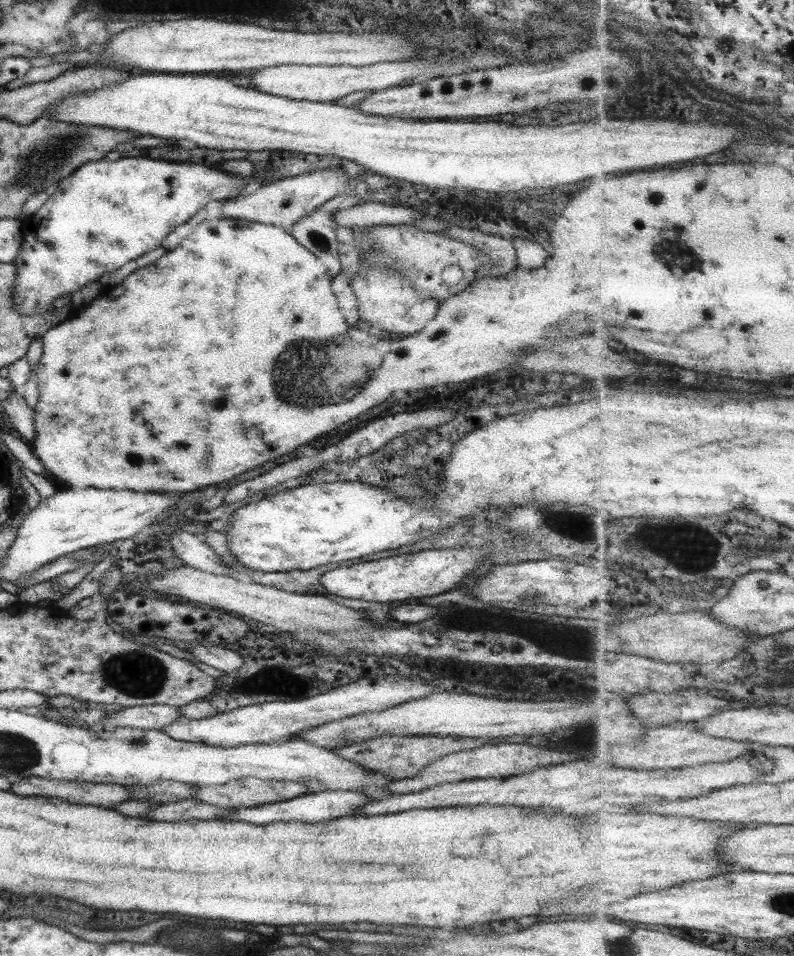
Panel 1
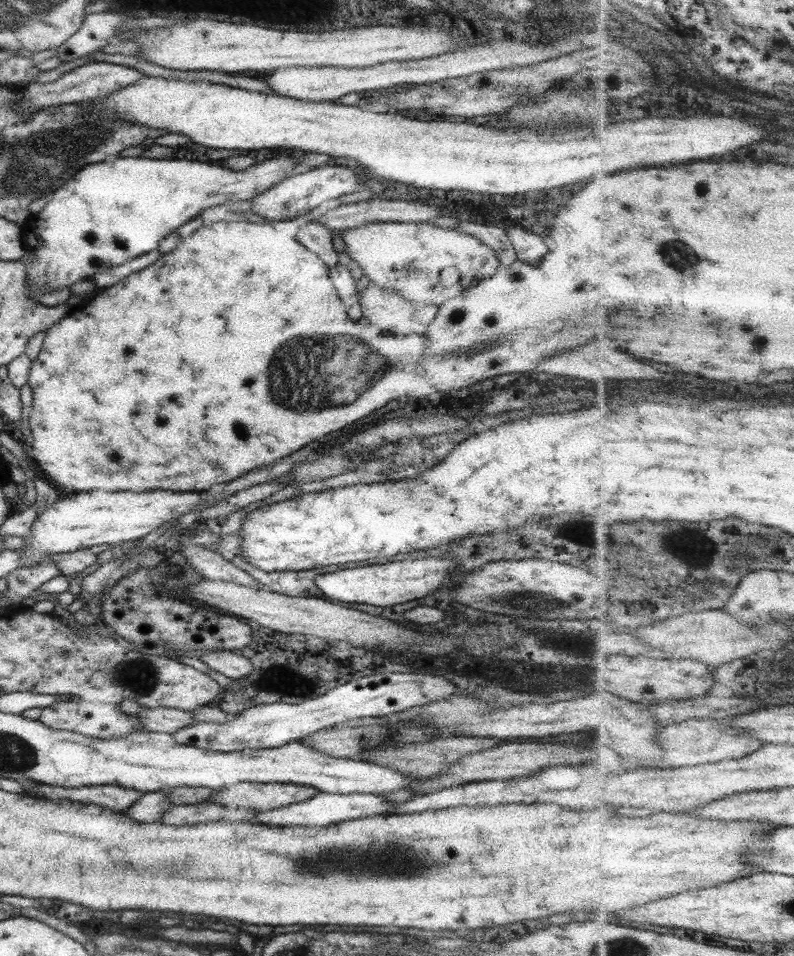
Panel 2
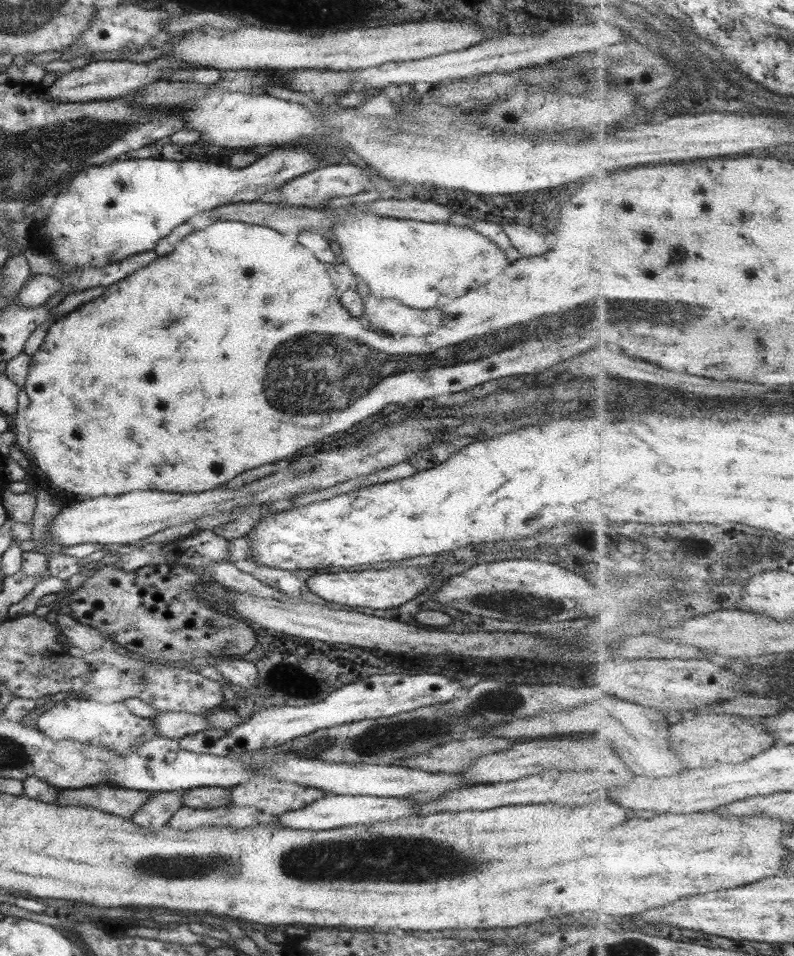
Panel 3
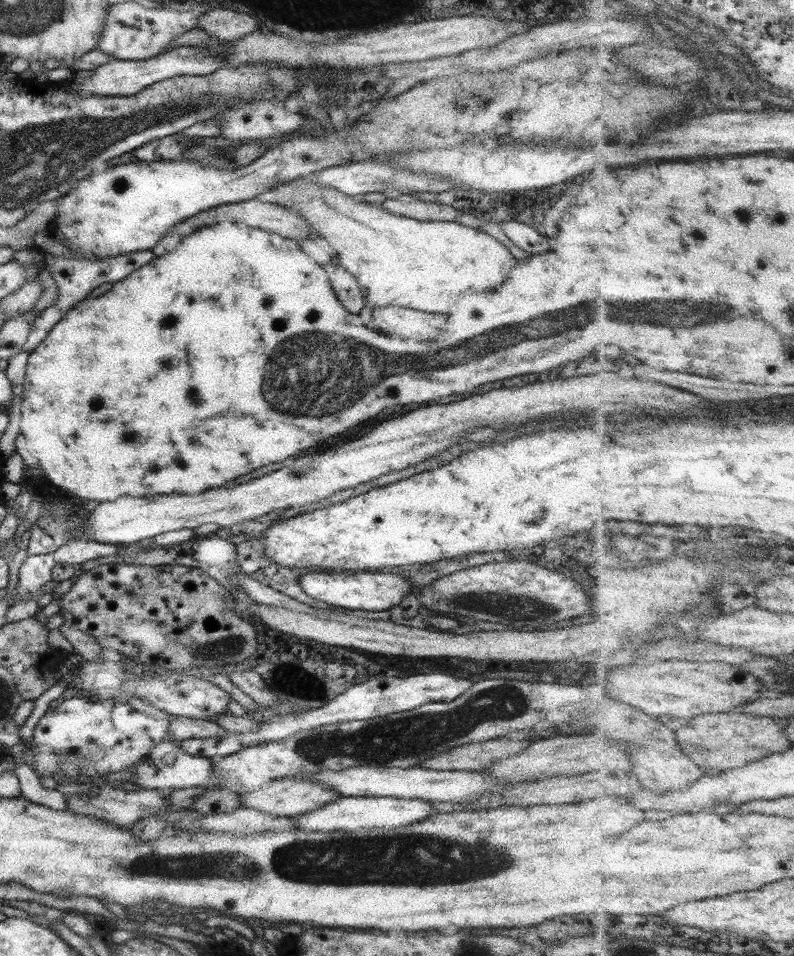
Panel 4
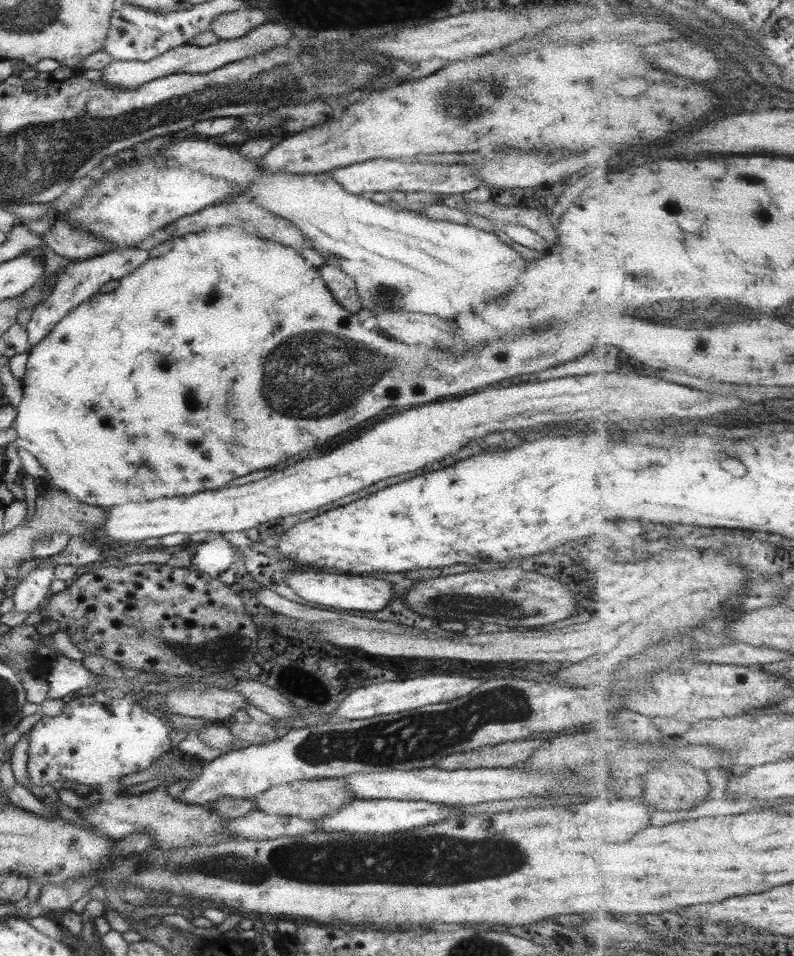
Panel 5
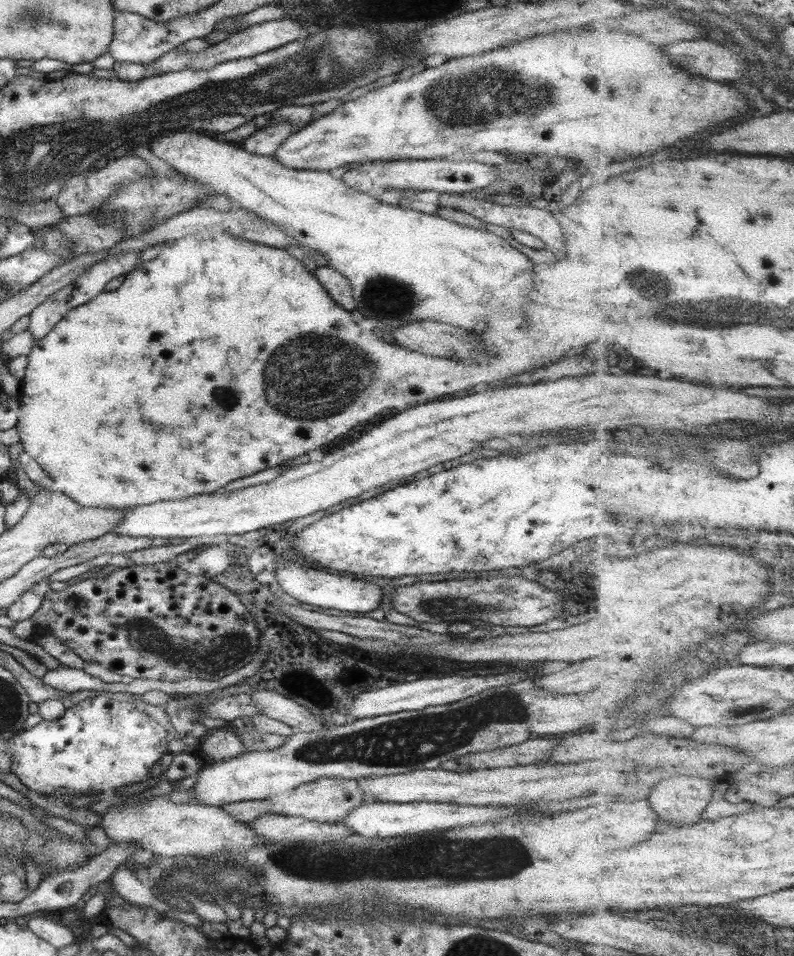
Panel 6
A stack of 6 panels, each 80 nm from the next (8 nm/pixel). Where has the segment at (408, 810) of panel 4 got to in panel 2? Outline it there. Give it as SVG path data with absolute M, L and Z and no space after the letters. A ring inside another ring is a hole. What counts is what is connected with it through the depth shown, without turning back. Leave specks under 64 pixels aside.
M318 792L313 798L308 798L303 802L296 802L283 808L274 808L265 812L256 811L253 823L259 823L269 826L329 826L346 820L357 820L358 818L367 818L368 816L385 816L391 812L393 802L387 801L381 795L373 794L329 794Z

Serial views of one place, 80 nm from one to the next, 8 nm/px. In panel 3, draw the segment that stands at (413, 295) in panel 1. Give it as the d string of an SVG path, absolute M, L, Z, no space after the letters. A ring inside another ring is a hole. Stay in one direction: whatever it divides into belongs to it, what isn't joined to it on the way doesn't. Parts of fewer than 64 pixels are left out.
M370 293L363 302L371 327L383 334L426 337L436 332L443 321L440 309L415 310L390 298L375 298Z

